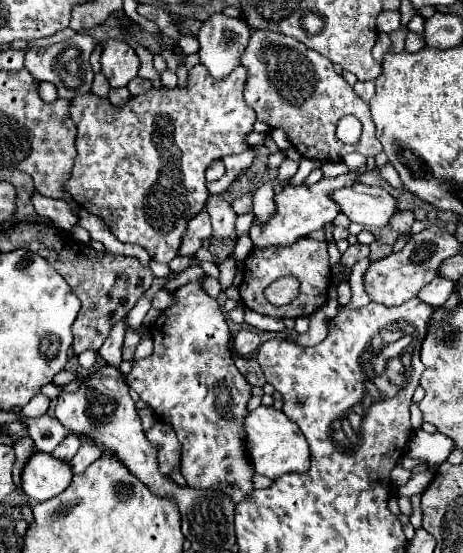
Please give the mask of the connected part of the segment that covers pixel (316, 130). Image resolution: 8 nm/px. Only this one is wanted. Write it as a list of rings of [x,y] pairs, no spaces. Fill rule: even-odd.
[[[251,30],[251,40],[241,62],[247,68],[247,86],[243,92],[245,102],[255,110],[259,122],[269,124],[271,128],[283,128],[303,158],[341,162],[347,152],[361,152],[363,156],[375,156],[381,152],[369,104],[353,92],[353,86],[333,70],[333,64],[327,58],[305,48],[303,42],[269,30]],[[347,114],[353,114],[363,124],[357,144],[345,144],[335,136],[339,118]]]

